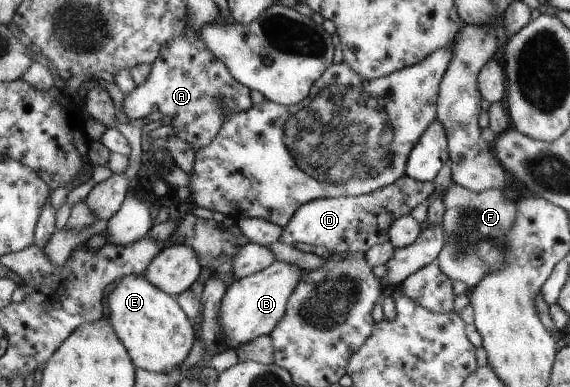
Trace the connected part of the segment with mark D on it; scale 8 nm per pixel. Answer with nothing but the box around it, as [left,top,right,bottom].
[282,175,435,253]

